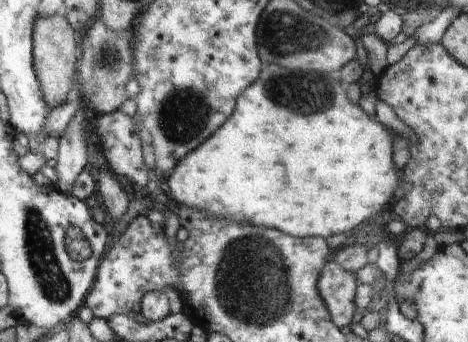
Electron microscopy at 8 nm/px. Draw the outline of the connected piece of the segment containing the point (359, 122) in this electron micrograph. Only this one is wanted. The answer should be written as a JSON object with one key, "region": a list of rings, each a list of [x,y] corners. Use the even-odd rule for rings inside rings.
{"region":[[[276,63],[263,66],[258,79],[254,83],[250,83],[238,96],[236,109],[230,115],[227,123],[221,125],[212,133],[211,137],[208,137],[208,140],[188,153],[184,160],[181,160],[174,169],[165,174],[172,199],[178,205],[186,205],[190,209],[204,211],[206,217],[225,219],[234,223],[242,223],[242,221],[246,223],[248,221],[248,223],[254,223],[254,225],[268,225],[268,227],[274,227],[274,229],[284,229],[284,233],[292,233],[296,237],[308,237],[308,235],[330,237],[330,235],[338,235],[338,233],[348,233],[354,227],[362,225],[364,221],[372,219],[384,207],[384,203],[390,201],[390,197],[394,193],[394,187],[398,183],[398,169],[394,167],[394,161],[392,161],[392,137],[390,137],[385,125],[370,119],[358,105],[348,101],[348,95],[344,91],[344,87],[340,85],[338,76],[339,71],[334,73],[295,72],[276,65]]]}

